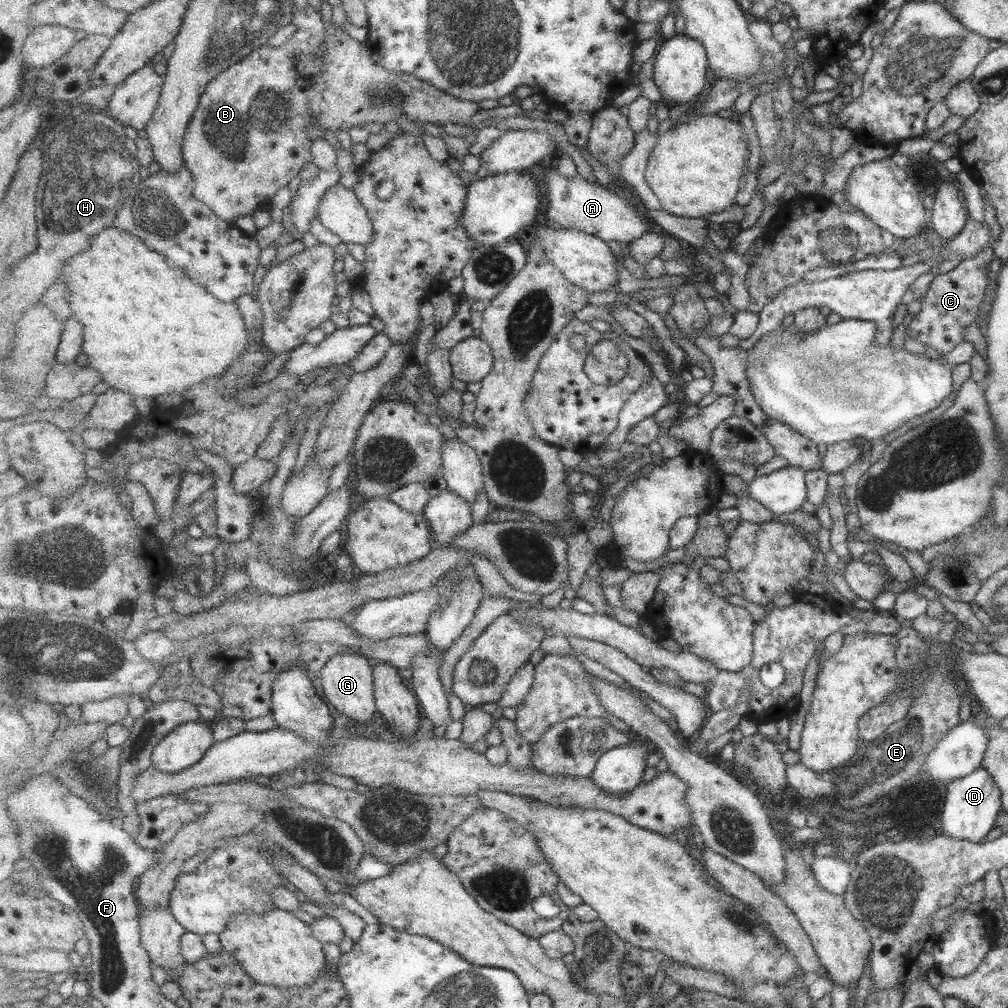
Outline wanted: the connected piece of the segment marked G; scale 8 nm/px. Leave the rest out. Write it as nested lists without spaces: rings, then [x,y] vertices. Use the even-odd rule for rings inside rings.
[[[349,650],[345,653],[335,654],[322,671],[326,698],[339,714],[353,718],[359,723],[367,722],[373,714],[378,713],[376,683],[373,674],[373,661],[363,657],[361,653]]]

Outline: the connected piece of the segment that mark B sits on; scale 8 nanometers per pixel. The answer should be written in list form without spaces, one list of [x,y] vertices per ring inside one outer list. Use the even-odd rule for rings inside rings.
[[[309,5],[302,6],[294,12],[292,23],[296,26],[296,33],[289,42],[286,42],[280,47],[269,44],[263,45],[251,54],[246,55],[241,62],[234,64],[229,70],[226,70],[208,84],[206,94],[201,97],[199,108],[184,138],[184,159],[186,160],[186,166],[191,171],[191,174],[193,174],[193,181],[196,183],[194,195],[200,202],[206,203],[207,206],[211,207],[213,213],[217,214],[217,217],[229,223],[234,224],[239,216],[253,216],[257,214],[257,211],[261,211],[262,208],[270,207],[270,203],[273,202],[273,196],[281,188],[287,187],[291,180],[301,172],[301,168],[307,162],[313,160],[313,156],[309,153],[309,148],[314,143],[314,140],[311,140],[311,132],[314,131],[314,128],[319,128],[318,139],[324,139],[323,133],[325,130],[332,130],[333,132],[339,129],[348,131],[353,124],[363,125],[365,122],[382,122],[384,124],[391,122],[391,120],[397,122],[398,117],[407,118],[410,121],[417,120],[433,124],[436,124],[436,122],[458,123],[467,120],[467,118],[471,118],[473,114],[481,111],[481,108],[477,107],[478,102],[452,96],[428,82],[423,82],[412,74],[403,74],[387,70],[374,60],[367,41],[358,42],[354,40],[339,25],[331,21],[325,21],[320,11],[315,11]]]

